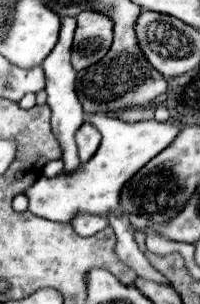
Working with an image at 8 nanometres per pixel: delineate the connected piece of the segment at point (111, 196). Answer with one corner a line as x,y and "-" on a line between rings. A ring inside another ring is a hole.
85,114
85,120
93,124
103,136
97,154
87,164
81,164
73,174
59,174
55,178
41,176
29,188
29,212
35,216
53,222
69,222
77,212
91,212
101,216
109,212
121,214
123,210
119,206
119,194
125,182
131,180
135,172
141,170
153,156
165,150
181,132
181,122
177,120
145,120
137,124
125,124
107,114

